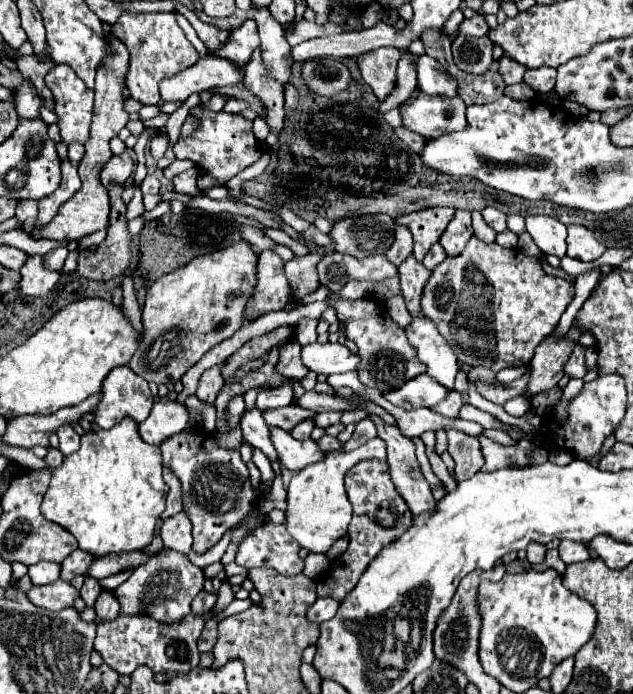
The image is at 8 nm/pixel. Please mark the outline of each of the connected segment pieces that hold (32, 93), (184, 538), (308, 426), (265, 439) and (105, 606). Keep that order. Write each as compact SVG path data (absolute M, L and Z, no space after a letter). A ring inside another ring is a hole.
M23 81L21 87L15 91L15 101L17 101L19 119L39 117L39 109L41 109L43 103L41 103L35 87L29 81Z
M177 513L163 521L161 539L163 539L163 545L169 549L181 551L185 555L191 551L193 537L191 537L191 525L189 525L185 513Z
M309 419L309 421L303 421L303 423L299 423L299 425L291 431L291 435L293 435L295 439L309 439L313 427L315 427L315 425L313 425L311 419Z
M251 409L249 413L245 413L245 417L241 419L241 431L243 431L243 437L257 449L261 449L267 459L273 463L273 461L279 461L277 459L277 451L271 443L271 427L263 421L261 413L257 409Z
M105 589L101 591L97 603L95 603L95 623L101 623L101 621L113 621L119 617L119 607L117 607L117 601L113 597L113 591Z

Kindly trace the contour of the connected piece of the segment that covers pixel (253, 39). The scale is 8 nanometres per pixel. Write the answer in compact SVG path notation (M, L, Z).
M247 19L239 29L235 29L223 47L209 51L209 55L219 57L219 59L227 59L231 61L235 67L245 67L251 59L253 49L259 47L259 37L257 37L257 25L253 19Z

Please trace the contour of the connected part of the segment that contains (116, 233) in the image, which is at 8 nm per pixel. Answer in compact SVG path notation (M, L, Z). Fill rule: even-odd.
M113 185L109 189L111 197L111 215L109 215L109 233L95 251L83 249L77 259L77 273L95 281L107 281L119 277L127 271L131 259L131 237L127 233L125 221L125 203L121 201L123 185Z

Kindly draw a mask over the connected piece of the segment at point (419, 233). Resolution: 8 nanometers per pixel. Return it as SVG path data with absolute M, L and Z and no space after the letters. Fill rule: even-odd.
M431 207L431 209L421 209L409 215L401 215L395 219L395 223L405 225L415 241L415 259L421 261L425 253L439 241L443 231L447 229L447 223L453 219L455 209L451 207Z

